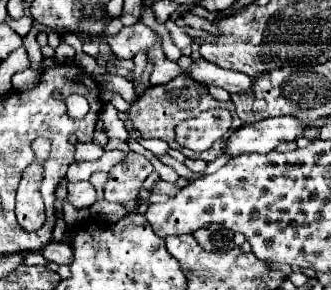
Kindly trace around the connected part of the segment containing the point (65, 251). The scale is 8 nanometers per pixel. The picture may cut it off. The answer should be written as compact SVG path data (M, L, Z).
M53 240L41 250L41 254L45 256L45 260L55 264L71 264L73 258L71 246L67 242L53 242Z

